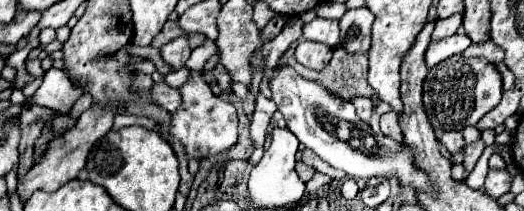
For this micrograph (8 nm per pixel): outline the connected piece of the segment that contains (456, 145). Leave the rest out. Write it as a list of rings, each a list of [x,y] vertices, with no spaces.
[[[445,131],[441,137],[439,137],[439,143],[445,145],[449,149],[449,153],[457,153],[463,149],[465,145],[465,139],[461,135],[461,131]]]

